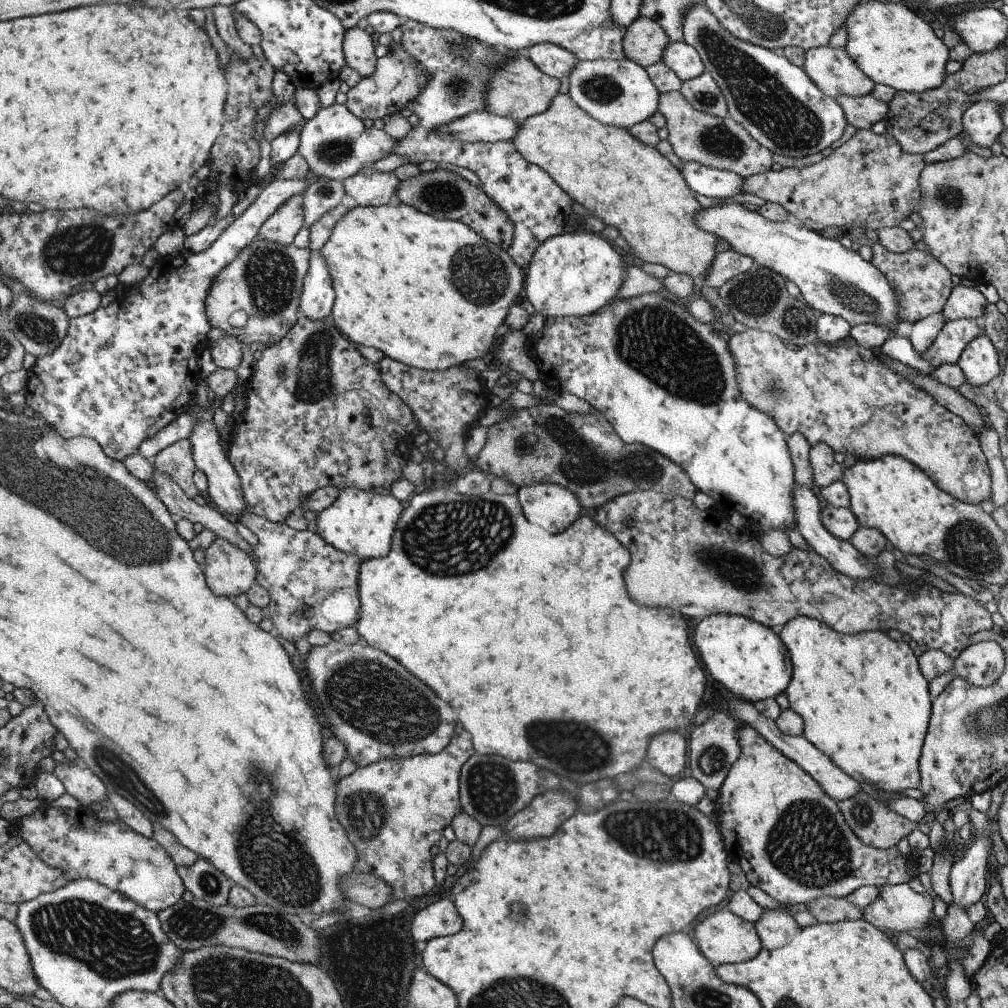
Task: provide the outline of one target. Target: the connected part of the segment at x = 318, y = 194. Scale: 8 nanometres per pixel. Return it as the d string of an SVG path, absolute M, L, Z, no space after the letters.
M310 179L303 196L306 228L347 200L345 184L334 179Z

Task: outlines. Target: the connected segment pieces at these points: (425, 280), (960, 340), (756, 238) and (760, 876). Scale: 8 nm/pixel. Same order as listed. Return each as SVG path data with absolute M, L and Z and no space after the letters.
M390 202L379 207L354 205L332 229L329 241L319 250L324 255L332 286L335 290L335 301L330 320L350 340L365 347L374 347L382 351L386 357L397 360L411 367L424 370L442 370L458 367L462 363L470 364L472 359L482 359L488 352L496 350L500 336L507 329L504 320L511 304L519 303L518 294L524 284L524 271L512 260L502 248L478 236L463 222L452 219L435 219L434 216L420 212L413 206Z
M950 319L921 357L928 360L932 370L940 365L956 365L964 347L980 333L984 333L980 320Z
M723 202L716 206L702 207L693 218L698 228L719 237L730 244L730 250L751 258L756 265L762 265L777 272L786 280L794 282L803 294L803 301L818 312L842 317L851 327L859 324L886 325L897 331L897 322L902 315L897 294L889 280L870 261L860 257L858 252L845 249L838 239L825 237L822 233L807 229L797 221L774 222L764 218L758 211L746 209L742 203Z
M748 725L742 726L739 732L740 756L735 760L729 773L726 775L724 782L719 788L719 796L716 799L716 819L719 820L719 832L723 838L725 849L730 858L734 858L745 872L748 882L752 886L758 886L768 893L774 900L782 904L806 904L809 900L828 895L830 897L847 897L851 892L858 890L860 887L872 885L877 888L884 885L899 885L910 882L917 874L920 874L918 866L918 852L913 849L907 855L898 851L897 845L887 849L877 849L870 845L864 844L854 831L846 824L844 815L839 809L837 802L826 794L826 791L814 780L803 768L800 768L793 760L784 756L777 748L774 748L767 740L760 736L754 728Z

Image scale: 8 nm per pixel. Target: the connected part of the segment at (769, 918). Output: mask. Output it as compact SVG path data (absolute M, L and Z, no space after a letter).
M764 909L754 926L761 948L769 951L786 946L799 928L793 916L780 909Z

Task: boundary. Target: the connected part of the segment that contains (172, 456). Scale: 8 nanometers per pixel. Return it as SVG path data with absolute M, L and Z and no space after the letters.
M180 439L163 448L152 461L158 471L178 483L190 498L198 494L199 490L192 481L197 468L193 459L192 443L188 439Z

